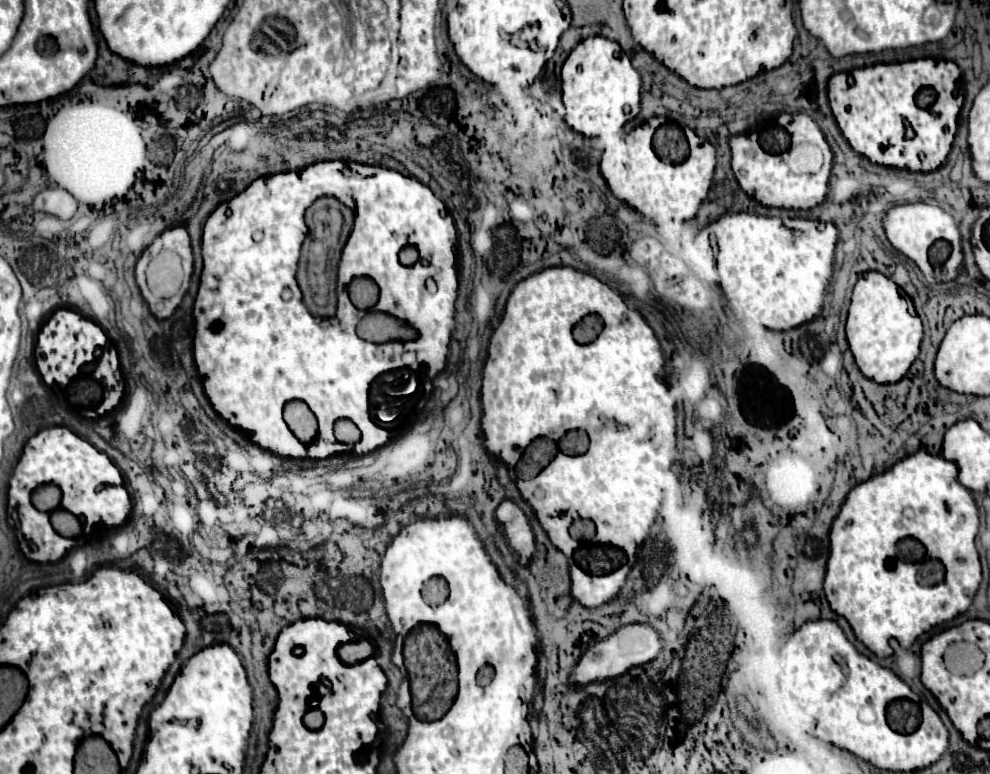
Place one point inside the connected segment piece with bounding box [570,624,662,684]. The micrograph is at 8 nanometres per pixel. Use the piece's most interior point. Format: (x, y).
(634, 644)

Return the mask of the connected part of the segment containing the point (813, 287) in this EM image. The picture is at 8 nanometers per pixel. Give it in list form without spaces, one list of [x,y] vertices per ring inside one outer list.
[[[724,214],[710,224],[718,240],[716,274],[728,304],[772,330],[790,330],[814,320],[832,276],[836,226],[804,218]]]

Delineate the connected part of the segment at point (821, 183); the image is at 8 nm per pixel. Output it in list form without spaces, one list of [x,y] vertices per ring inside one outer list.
[[[782,114],[778,124],[734,134],[730,136],[730,152],[740,188],[762,206],[810,210],[828,192],[832,152],[818,124],[806,114]]]

